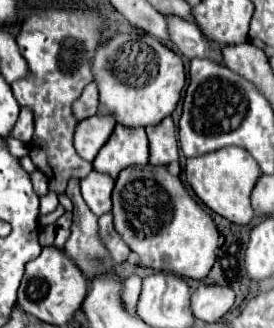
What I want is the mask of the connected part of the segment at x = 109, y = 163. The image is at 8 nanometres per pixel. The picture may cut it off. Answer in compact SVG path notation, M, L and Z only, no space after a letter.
M116 125L114 133L106 141L106 145L98 151L94 159L94 169L112 175L114 179L118 173L130 165L144 165L148 163L148 139L142 127L130 129L124 125Z

